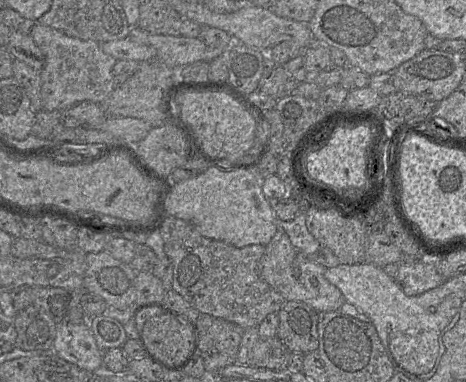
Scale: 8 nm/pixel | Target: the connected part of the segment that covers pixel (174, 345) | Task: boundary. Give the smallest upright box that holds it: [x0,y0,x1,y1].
[142,313,194,366]

